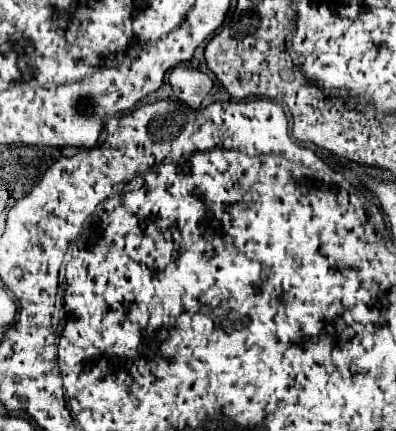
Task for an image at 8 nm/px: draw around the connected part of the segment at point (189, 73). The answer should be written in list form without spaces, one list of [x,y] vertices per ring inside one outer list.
[[[189,66],[173,68],[169,74],[169,84],[173,88],[173,94],[191,108],[199,108],[203,98],[213,88],[213,80],[209,74]]]

